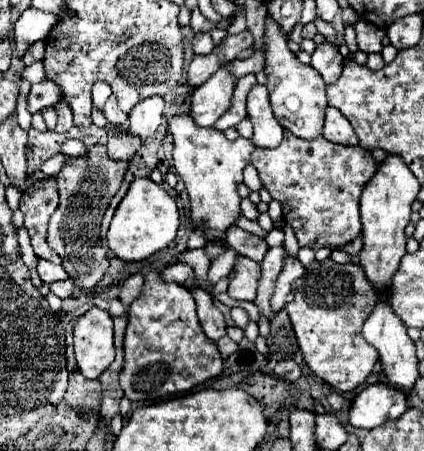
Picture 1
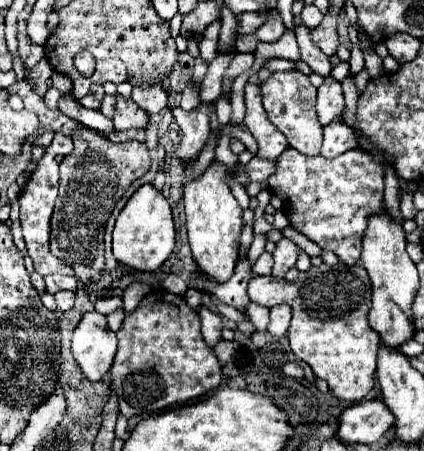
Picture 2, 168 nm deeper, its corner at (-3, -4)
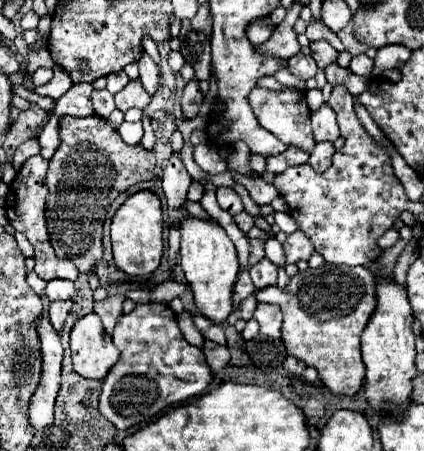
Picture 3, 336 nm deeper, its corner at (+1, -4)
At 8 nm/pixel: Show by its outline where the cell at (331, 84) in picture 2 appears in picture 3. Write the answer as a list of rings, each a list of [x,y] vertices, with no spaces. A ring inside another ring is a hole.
[[[328,104],[312,114],[312,132],[316,142],[336,142],[340,138],[336,114]]]

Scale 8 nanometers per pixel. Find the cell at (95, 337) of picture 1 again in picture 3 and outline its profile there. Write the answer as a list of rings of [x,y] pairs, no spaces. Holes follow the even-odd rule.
[[[94,312],[74,324],[70,332],[70,348],[74,370],[82,378],[102,380],[120,358],[120,350],[114,346],[102,320]]]

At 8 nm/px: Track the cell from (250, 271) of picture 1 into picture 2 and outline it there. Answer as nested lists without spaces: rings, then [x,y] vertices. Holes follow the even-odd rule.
[[[342,262],[336,266],[320,264],[300,272],[296,282],[254,276],[248,282],[248,296],[252,302],[268,308],[280,302],[292,306],[294,314],[288,328],[292,352],[306,362],[318,378],[326,380],[340,400],[360,402],[372,390],[380,334],[368,324],[370,282],[362,266],[346,266]]]

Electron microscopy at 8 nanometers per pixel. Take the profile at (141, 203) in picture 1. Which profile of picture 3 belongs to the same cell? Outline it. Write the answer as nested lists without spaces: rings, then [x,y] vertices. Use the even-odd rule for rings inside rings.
[[[148,190],[132,194],[114,214],[112,218],[112,248],[114,248],[114,264],[130,274],[130,276],[144,276],[154,272],[162,260],[162,206],[160,198]]]

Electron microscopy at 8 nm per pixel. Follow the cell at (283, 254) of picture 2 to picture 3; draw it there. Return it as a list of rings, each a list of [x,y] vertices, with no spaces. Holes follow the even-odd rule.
[[[298,230],[286,238],[284,252],[286,252],[288,264],[296,264],[298,260],[308,260],[314,254],[314,244],[302,230]]]

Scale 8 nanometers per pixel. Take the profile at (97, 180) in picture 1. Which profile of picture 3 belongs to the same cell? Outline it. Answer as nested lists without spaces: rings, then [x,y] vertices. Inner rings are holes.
[[[62,116],[58,122],[60,146],[48,166],[48,232],[58,258],[76,264],[80,272],[90,272],[102,258],[102,222],[114,198],[138,182],[154,178],[156,158],[142,146],[128,146],[116,128],[102,116],[86,118]]]

